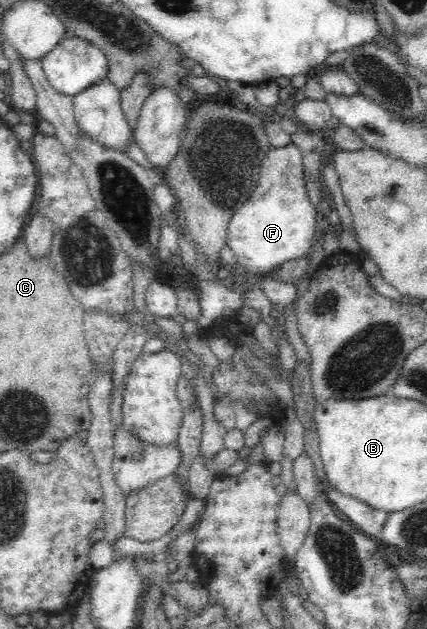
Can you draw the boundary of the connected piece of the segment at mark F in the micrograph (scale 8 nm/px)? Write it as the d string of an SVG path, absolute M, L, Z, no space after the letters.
M293 142L271 147L261 163L258 184L251 197L233 215L227 227L227 244L237 264L250 275L263 275L279 265L310 253L317 237L315 210L303 187L303 160Z

